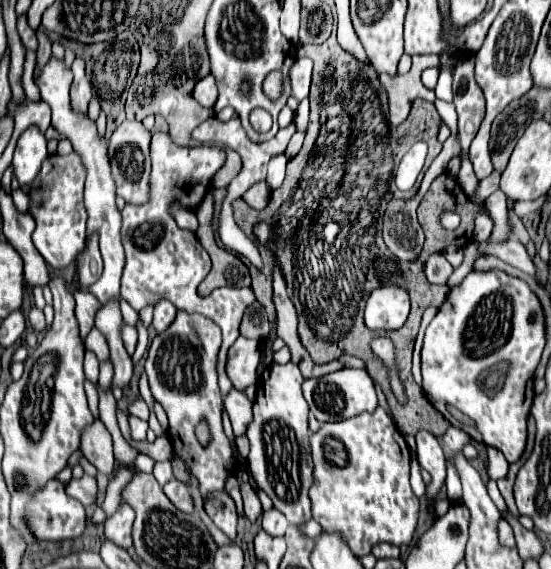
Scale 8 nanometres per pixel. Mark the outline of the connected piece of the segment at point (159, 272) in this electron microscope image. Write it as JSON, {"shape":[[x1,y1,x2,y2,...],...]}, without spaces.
{"shape":[[155,132,151,140,151,200,143,206,131,206,127,204,121,212,123,216,123,248,127,256,127,264,121,278,121,296,139,312,147,304,157,304,161,298,171,300,179,310,187,312,199,312,207,318,211,318,221,330,223,330,223,344,219,350,217,360,217,372,219,372,219,386,221,392,227,394,233,386,227,378,227,350,233,346,233,342,239,338,239,324,245,308,255,300,253,290,237,290,237,288,217,288,211,292,211,296,201,298,197,296,197,286,203,282,207,272,211,270,209,254,203,250,195,234,189,234,187,230,177,228,177,223,171,206,179,204,181,208,195,210,215,176,215,172,225,164,225,150,217,146,195,146,185,148,171,142,169,134]]}

